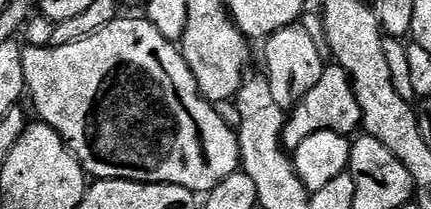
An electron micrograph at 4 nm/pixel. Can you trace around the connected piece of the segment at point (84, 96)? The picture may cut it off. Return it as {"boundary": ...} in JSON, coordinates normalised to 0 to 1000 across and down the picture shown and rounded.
{"boundary":[[[276,81],[262,91],[241,139],[232,139],[186,196],[167,196],[158,215],[139,215],[137,225],[123,215],[111,225],[63,220],[51,249],[51,287],[56,292],[65,474],[79,488],[79,512],[88,526],[86,565],[95,584],[109,589],[151,675],[153,699],[172,727],[183,780],[190,785],[190,809],[202,842],[216,847],[220,861],[285,856],[309,876],[387,876],[452,923],[485,923],[494,895],[510,885],[510,866],[520,866],[520,847],[555,813],[561,713],[552,689],[550,622],[536,593],[531,608],[522,560],[506,536],[513,526],[487,478],[473,469],[436,292],[422,268],[415,211],[378,177],[371,163],[371,139],[362,139],[362,120],[353,120],[346,91],[336,81],[323,81],[323,91]]]}

